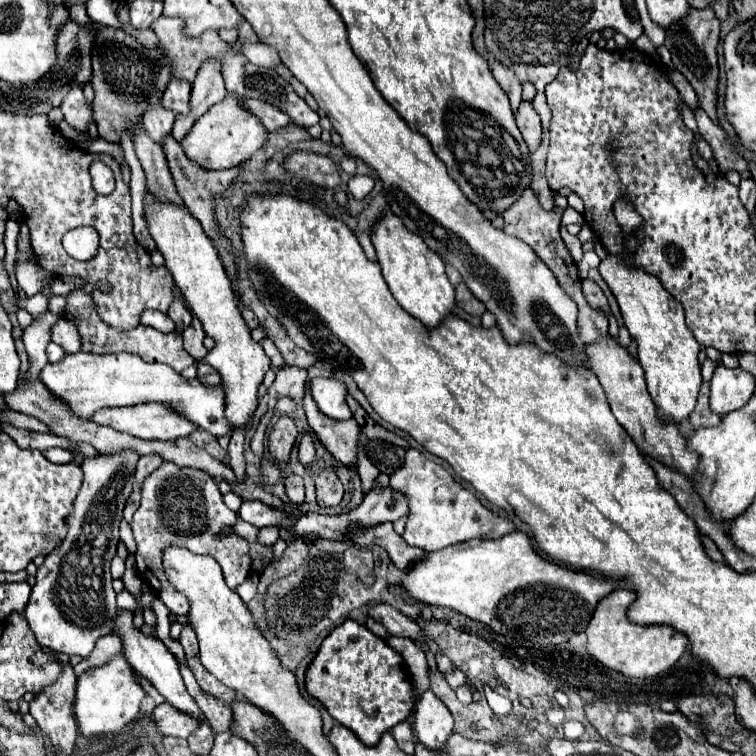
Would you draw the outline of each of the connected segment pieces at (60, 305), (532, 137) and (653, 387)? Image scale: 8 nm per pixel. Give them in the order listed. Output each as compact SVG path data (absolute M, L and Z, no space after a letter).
M50 294L50 300L48 300L48 310L56 312L56 314L64 314L64 308L66 308L66 296L58 296L58 294Z
M522 100L520 108L514 112L514 118L516 118L516 124L522 132L522 138L526 140L530 152L534 152L540 144L540 136L542 136L542 124L540 124L540 116L536 114L532 102L526 102Z
M618 256L604 258L598 270L618 300L626 328L638 342L638 360L646 372L648 392L658 408L658 418L674 424L686 420L696 406L702 376L698 362L700 346L684 322L684 308L662 288L656 276L628 268Z

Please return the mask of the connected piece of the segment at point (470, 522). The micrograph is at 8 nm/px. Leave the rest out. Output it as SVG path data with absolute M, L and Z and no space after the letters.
M414 448L406 452L404 464L390 476L390 488L402 492L410 504L410 514L402 538L410 546L418 546L426 552L436 552L472 538L500 538L516 530L512 520L488 510L470 490L464 490L448 470L428 460Z

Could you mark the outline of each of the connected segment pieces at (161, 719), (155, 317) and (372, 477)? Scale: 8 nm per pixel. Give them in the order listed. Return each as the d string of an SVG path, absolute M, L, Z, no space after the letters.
M168 702L156 706L152 716L164 736L188 738L200 726L198 720L192 720L192 716L188 716L184 712L176 712L176 708L172 708L172 704L168 704Z
M146 310L146 312L142 314L140 322L146 324L146 326L156 328L156 330L160 330L160 332L174 332L174 330L176 330L176 324L172 324L172 318L170 318L168 314L158 312L158 310Z
M360 442L357 448L357 465L357 472L361 479L363 491L367 493L373 487L380 471L372 464L368 456L366 456L366 452Z

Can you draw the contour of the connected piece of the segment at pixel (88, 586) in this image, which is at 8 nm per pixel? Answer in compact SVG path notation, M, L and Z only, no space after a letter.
M116 452L116 456L94 456L84 458L84 482L74 502L74 514L68 518L68 534L62 544L44 558L44 564L38 568L36 584L32 588L30 600L24 610L24 618L28 620L30 630L34 632L38 644L48 646L52 650L64 652L68 656L88 656L94 650L94 644L100 636L112 632L112 622L116 618L116 592L112 588L110 576L110 562L116 554L118 538L118 524L122 520L124 504L132 492L132 472L136 470L140 454L138 452Z

